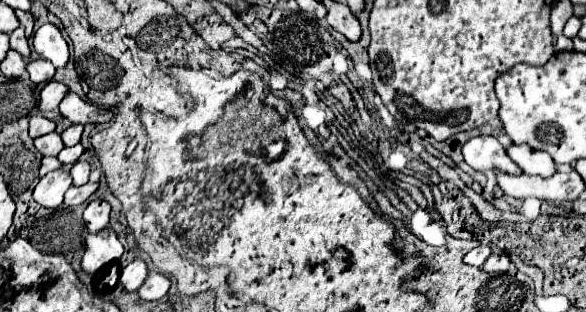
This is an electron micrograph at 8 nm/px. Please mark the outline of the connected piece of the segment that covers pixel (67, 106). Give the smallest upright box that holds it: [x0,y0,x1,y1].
[58,92,112,124]

